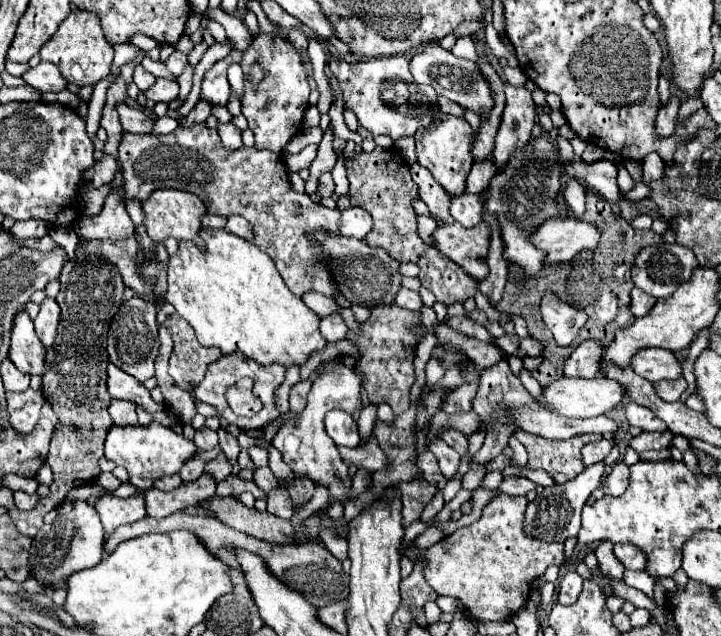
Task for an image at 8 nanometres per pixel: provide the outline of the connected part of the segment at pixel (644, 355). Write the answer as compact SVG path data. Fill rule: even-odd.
M642 349L638 355L634 355L632 367L638 375L644 379L656 383L656 381L676 381L682 377L682 365L674 357L672 351L666 349Z

